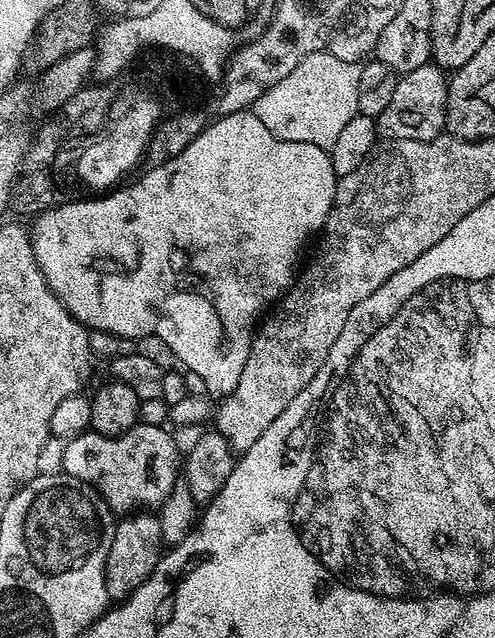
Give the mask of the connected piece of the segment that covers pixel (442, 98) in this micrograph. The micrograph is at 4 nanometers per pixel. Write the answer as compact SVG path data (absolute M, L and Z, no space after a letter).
M430 61L420 69L412 69L412 73L401 76L396 85L396 93L392 93L392 101L388 101L388 109L384 109L384 113L378 115L376 120L377 134L383 140L432 141L438 138L446 131L446 106L448 105L449 88L447 72Z

